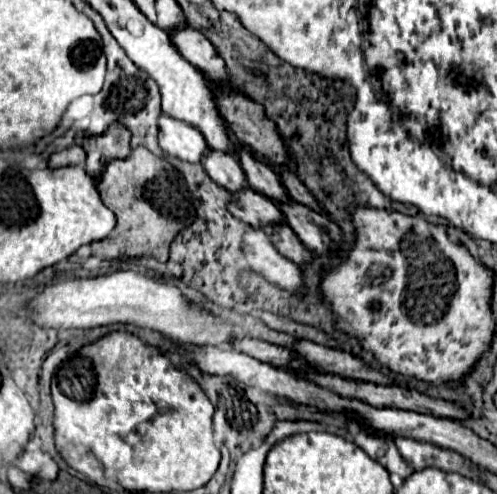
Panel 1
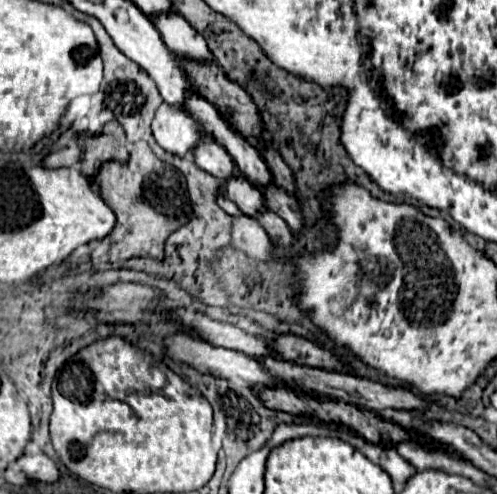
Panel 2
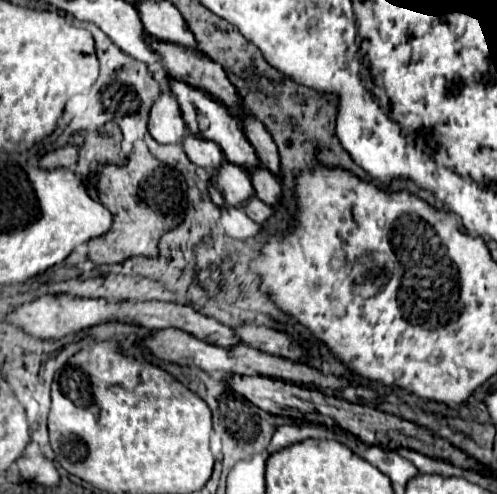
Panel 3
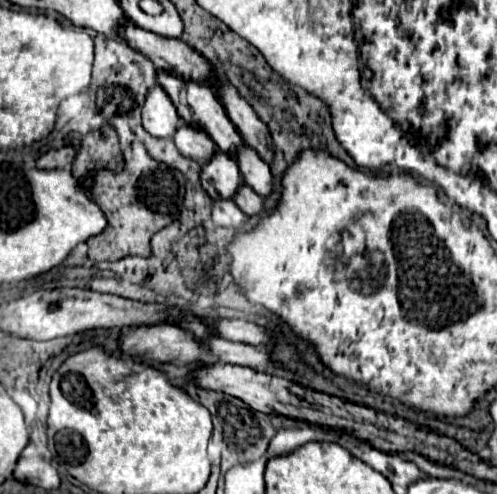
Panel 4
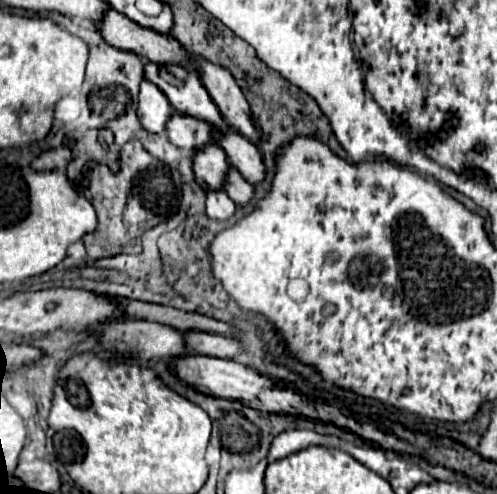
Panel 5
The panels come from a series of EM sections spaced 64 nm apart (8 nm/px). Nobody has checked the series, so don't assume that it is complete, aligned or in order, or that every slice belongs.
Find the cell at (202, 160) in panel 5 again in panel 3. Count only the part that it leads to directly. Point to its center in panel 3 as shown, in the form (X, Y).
(230, 188)

